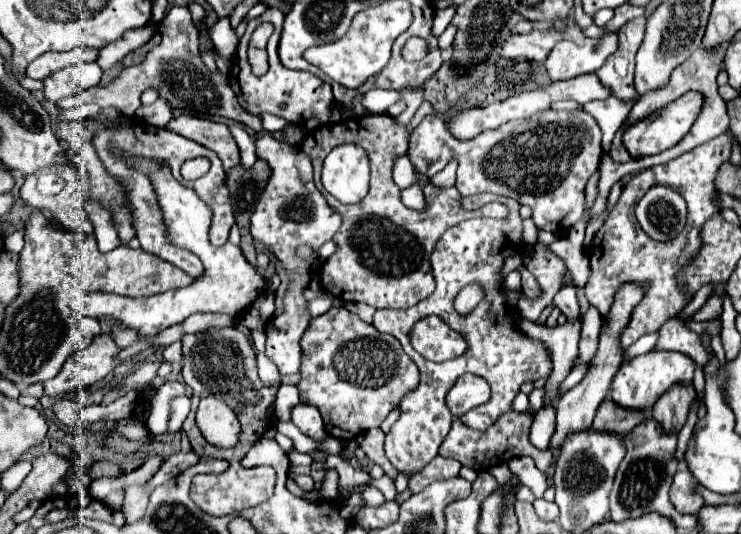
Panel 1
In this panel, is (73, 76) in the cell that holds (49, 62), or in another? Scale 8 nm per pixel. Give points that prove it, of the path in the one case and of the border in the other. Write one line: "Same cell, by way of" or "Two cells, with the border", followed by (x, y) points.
Two cells, with the border (43, 80), (52, 76), (52, 73), (56, 73), (60, 69), (83, 64), (83, 62), (97, 62)

